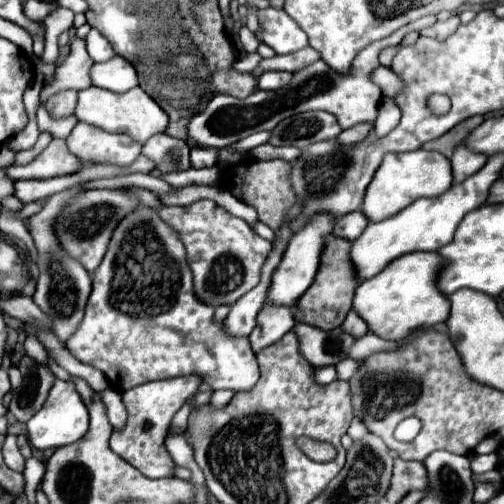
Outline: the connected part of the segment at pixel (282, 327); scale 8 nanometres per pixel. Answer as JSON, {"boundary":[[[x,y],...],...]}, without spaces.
{"boundary":[[[272,306],[272,308],[266,308],[264,312],[260,312],[258,314],[258,324],[252,330],[252,334],[248,336],[254,354],[262,352],[272,342],[280,340],[286,332],[290,332],[294,328],[294,324],[296,322],[294,322],[294,316],[292,316],[290,308]]]}

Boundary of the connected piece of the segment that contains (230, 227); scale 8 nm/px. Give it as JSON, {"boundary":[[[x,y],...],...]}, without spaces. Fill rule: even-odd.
{"boundary":[[[198,200],[186,208],[160,206],[154,212],[180,236],[194,276],[194,294],[208,306],[232,306],[260,282],[260,272],[272,244],[252,232],[252,228],[216,206],[212,200]]]}

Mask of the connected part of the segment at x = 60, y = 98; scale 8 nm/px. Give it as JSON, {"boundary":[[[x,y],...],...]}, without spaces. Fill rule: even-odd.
{"boundary":[[[60,90],[58,94],[50,96],[46,102],[50,116],[70,116],[76,106],[76,94],[76,90]]]}

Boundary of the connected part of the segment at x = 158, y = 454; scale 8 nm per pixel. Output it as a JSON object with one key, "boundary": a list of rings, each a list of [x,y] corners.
{"boundary":[[[190,374],[190,376],[176,376],[158,382],[146,382],[128,392],[122,392],[122,400],[128,410],[128,424],[122,430],[112,432],[110,448],[148,478],[172,476],[174,462],[168,450],[164,448],[164,438],[172,416],[184,406],[188,398],[192,398],[198,392],[200,384],[202,378],[198,374]]]}

